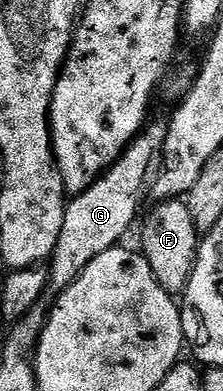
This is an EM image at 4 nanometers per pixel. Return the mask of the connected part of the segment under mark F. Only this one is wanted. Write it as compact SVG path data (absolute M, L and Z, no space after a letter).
M185 200L160 201L153 207L155 209L150 214L145 214L146 226L142 229L140 252L148 259L148 267L152 267L156 283L160 283L160 287L164 287L166 293L181 295L186 292L198 258L200 234L196 225L192 223L192 215Z

